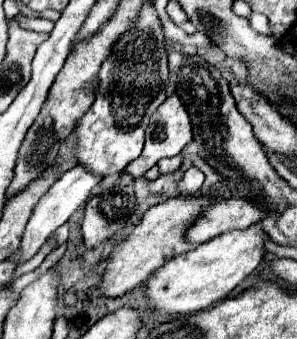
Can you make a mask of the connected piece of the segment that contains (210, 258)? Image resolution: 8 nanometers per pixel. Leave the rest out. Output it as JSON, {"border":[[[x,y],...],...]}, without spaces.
{"border":[[[258,222],[246,230],[224,232],[222,236],[216,236],[214,240],[204,242],[198,248],[172,258],[162,268],[158,268],[144,284],[146,294],[150,298],[150,306],[162,314],[190,316],[212,306],[214,302],[220,302],[262,264],[264,238],[266,230]]]}

